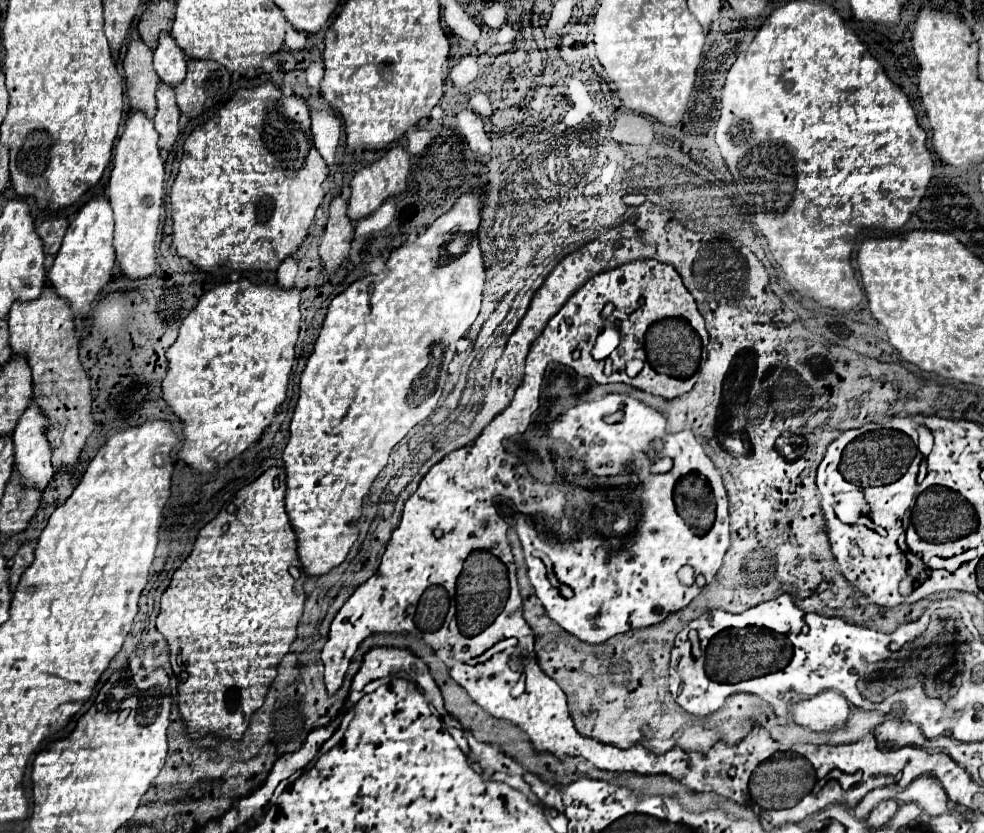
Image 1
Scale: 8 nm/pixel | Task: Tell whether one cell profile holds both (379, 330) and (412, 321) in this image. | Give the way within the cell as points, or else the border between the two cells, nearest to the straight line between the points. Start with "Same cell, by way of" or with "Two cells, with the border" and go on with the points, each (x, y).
Same cell, by way of (397, 327)

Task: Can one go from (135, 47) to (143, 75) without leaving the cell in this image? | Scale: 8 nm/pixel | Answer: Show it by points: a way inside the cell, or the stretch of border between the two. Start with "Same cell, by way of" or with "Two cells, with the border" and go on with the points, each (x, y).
Same cell, by way of (136, 61)

